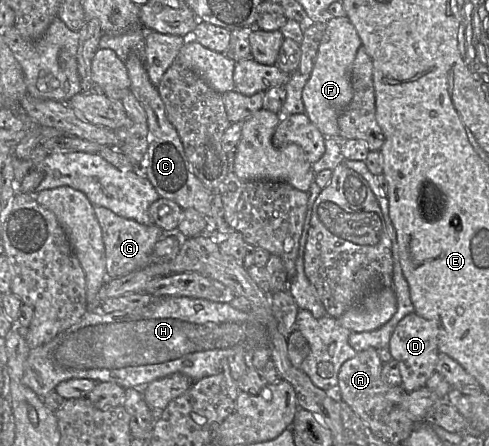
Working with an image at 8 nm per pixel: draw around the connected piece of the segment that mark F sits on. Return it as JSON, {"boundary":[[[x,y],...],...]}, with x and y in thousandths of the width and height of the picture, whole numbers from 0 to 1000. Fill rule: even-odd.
{"boundary":[[[667,38],[667,61],[648,126],[620,204],[618,226],[634,271],[667,309],[693,312],[691,262],[722,220],[718,157],[732,110],[740,101],[736,81],[714,40]]]}

